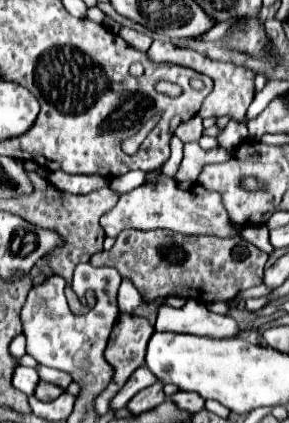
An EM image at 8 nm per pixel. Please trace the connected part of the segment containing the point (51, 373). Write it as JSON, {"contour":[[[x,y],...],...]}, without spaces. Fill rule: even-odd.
{"contour":[[[43,365],[37,367],[37,373],[41,375],[43,381],[53,383],[53,385],[59,385],[59,387],[63,387],[63,389],[67,389],[67,385],[73,381],[69,373],[59,371],[59,369],[51,369],[51,367],[43,367]]]}

